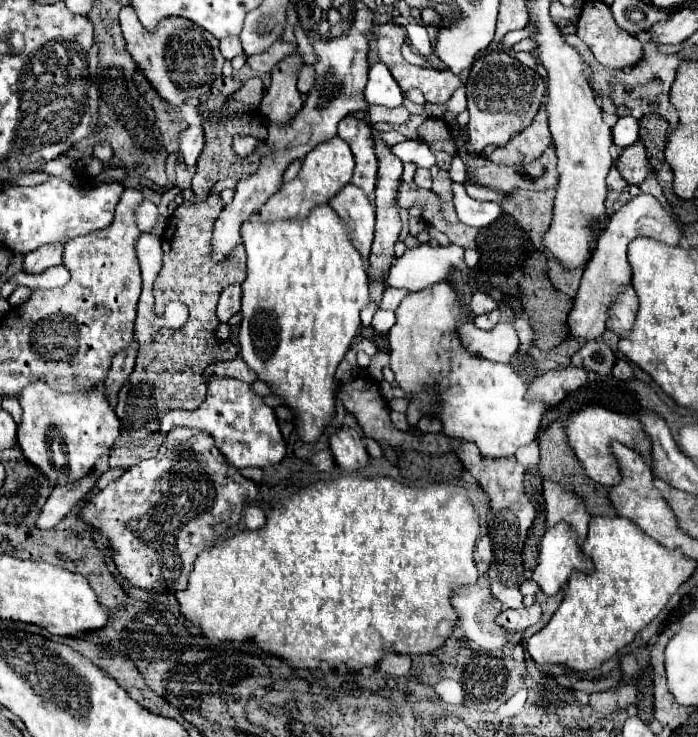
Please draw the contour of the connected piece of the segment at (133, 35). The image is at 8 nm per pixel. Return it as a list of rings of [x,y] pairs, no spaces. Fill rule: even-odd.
[[[131,3],[121,9],[119,21],[129,55],[137,61],[139,69],[151,81],[155,91],[171,105],[181,105],[189,97],[201,97],[209,93],[211,83],[221,77],[221,67],[225,59],[219,51],[219,41],[209,31],[193,25],[193,21],[181,17],[167,17],[165,21],[161,21],[161,25],[157,25],[153,33],[149,33],[137,21],[137,11]]]

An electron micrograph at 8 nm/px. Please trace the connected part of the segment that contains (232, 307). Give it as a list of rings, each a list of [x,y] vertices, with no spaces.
[[[229,285],[229,289],[225,289],[219,297],[219,305],[217,305],[217,317],[219,321],[227,323],[241,307],[241,285]]]

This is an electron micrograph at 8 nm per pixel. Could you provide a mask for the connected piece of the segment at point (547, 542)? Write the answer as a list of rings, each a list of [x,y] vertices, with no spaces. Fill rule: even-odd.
[[[559,521],[557,525],[549,527],[541,539],[539,563],[531,579],[539,583],[543,593],[555,595],[575,569],[591,573],[593,561],[589,561],[589,557],[585,557],[577,545],[577,535],[573,529]]]

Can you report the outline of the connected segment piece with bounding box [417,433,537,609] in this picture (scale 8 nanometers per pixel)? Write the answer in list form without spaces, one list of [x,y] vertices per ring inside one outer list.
[[[427,433],[427,435],[419,437],[417,449],[423,453],[431,453],[431,455],[437,455],[437,451],[441,451],[441,453],[455,451],[459,461],[465,465],[465,469],[479,481],[479,485],[489,495],[489,503],[491,503],[489,537],[491,537],[491,541],[497,541],[497,549],[501,549],[501,553],[493,553],[493,563],[489,569],[491,593],[503,603],[503,607],[521,609],[523,597],[521,597],[519,585],[525,579],[523,577],[523,559],[521,559],[521,551],[523,551],[525,541],[521,541],[521,537],[527,537],[527,531],[537,515],[537,509],[531,503],[531,499],[527,497],[525,487],[523,487],[523,471],[525,471],[523,465],[519,465],[515,461],[515,457],[505,457],[505,459],[485,457],[485,455],[481,455],[481,451],[475,443],[447,437],[443,433]]]

